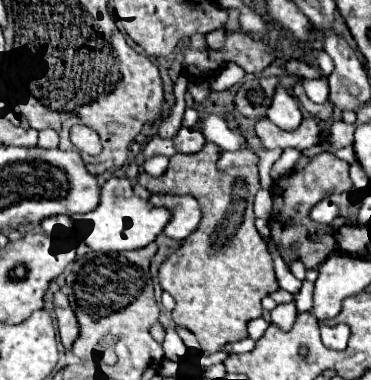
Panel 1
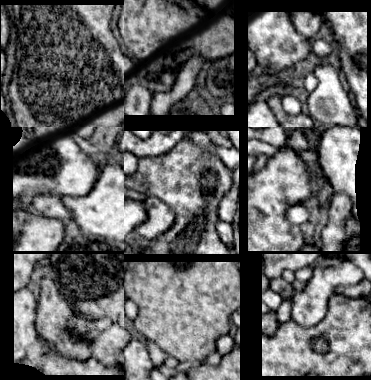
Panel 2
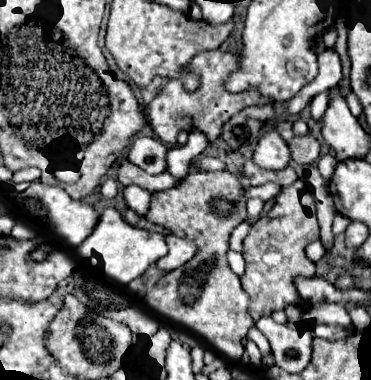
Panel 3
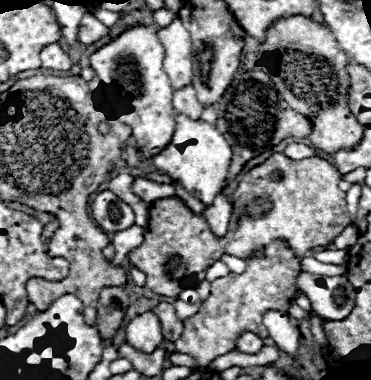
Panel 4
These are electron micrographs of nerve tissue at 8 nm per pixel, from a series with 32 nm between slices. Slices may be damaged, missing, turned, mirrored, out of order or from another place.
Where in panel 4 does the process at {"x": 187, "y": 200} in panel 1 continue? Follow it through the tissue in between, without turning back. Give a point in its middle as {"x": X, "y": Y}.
{"x": 217, "y": 216}

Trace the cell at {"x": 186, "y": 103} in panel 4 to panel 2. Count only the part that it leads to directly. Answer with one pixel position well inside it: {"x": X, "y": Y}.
{"x": 49, "y": 206}

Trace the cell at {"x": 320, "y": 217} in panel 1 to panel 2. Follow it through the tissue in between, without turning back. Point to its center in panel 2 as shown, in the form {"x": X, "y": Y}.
{"x": 297, "y": 216}

